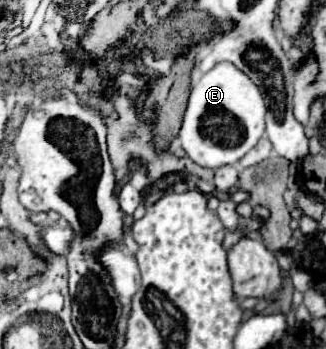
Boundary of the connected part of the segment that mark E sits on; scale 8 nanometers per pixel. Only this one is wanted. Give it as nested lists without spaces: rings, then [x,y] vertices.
[[[223,62],[203,74],[191,88],[179,140],[187,156],[203,168],[239,162],[265,134],[265,100],[259,88],[235,66]]]

